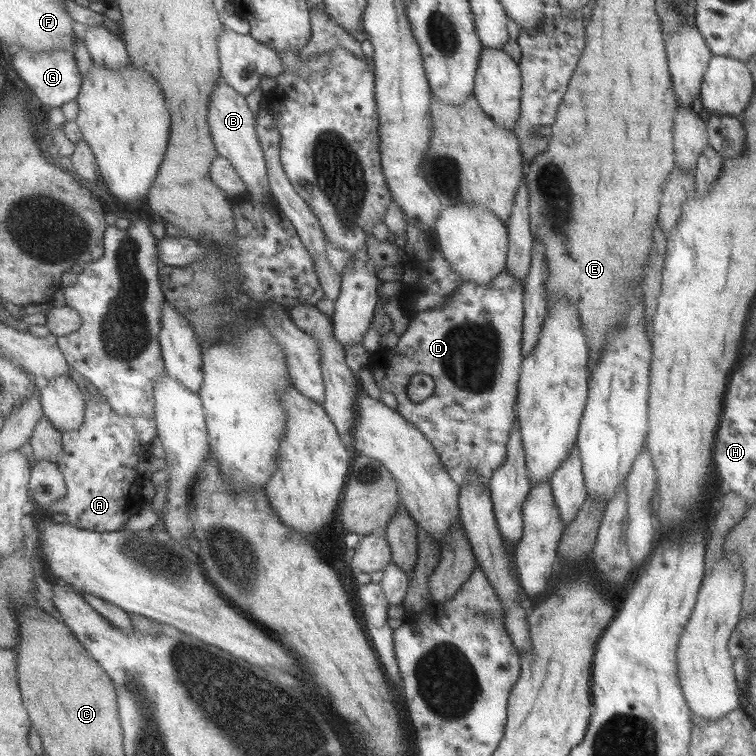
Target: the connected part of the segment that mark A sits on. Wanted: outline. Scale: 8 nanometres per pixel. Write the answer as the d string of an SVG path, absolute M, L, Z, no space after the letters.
M100 391L98 397L90 396L86 424L82 429L74 433L64 433L65 453L62 455L60 466L67 478L69 495L48 509L52 514L58 512L68 514L66 521L73 525L90 530L114 532L124 529L130 518L147 505L143 494L147 479L138 472L138 466L140 462L152 458L152 442L159 437L159 426L156 418L154 420L145 416L122 418L103 392Z

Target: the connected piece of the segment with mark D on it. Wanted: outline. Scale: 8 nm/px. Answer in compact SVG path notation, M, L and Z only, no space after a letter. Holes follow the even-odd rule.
M507 268L487 286L464 283L452 291L452 296L442 308L430 308L410 316L409 326L395 347L382 347L370 354L376 362L372 375L378 390L394 394L397 411L426 436L454 482L460 486L467 484L469 470L475 470L477 479L489 488L493 472L502 466L507 455L508 441L517 418L515 404L524 361L521 351L523 286L521 280L514 278ZM414 375L430 375L435 382L434 392L424 401L416 402L409 397L408 386Z

